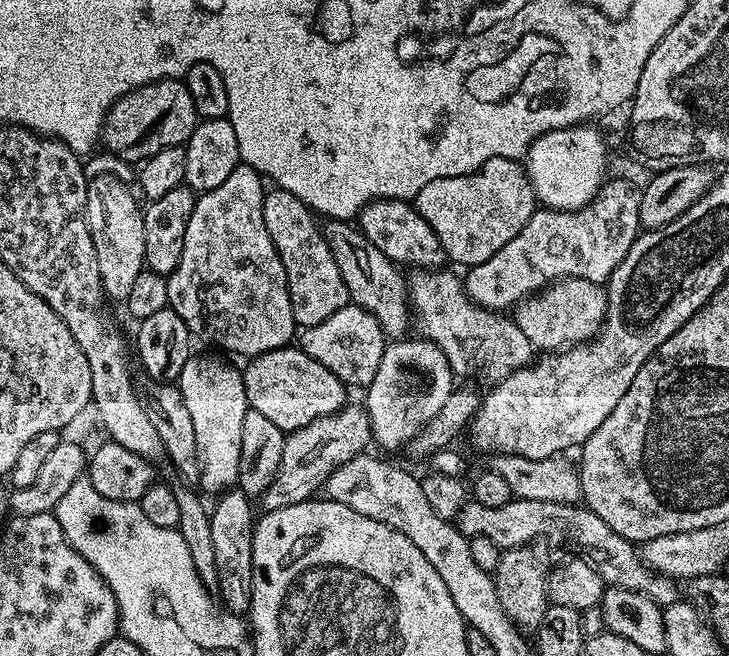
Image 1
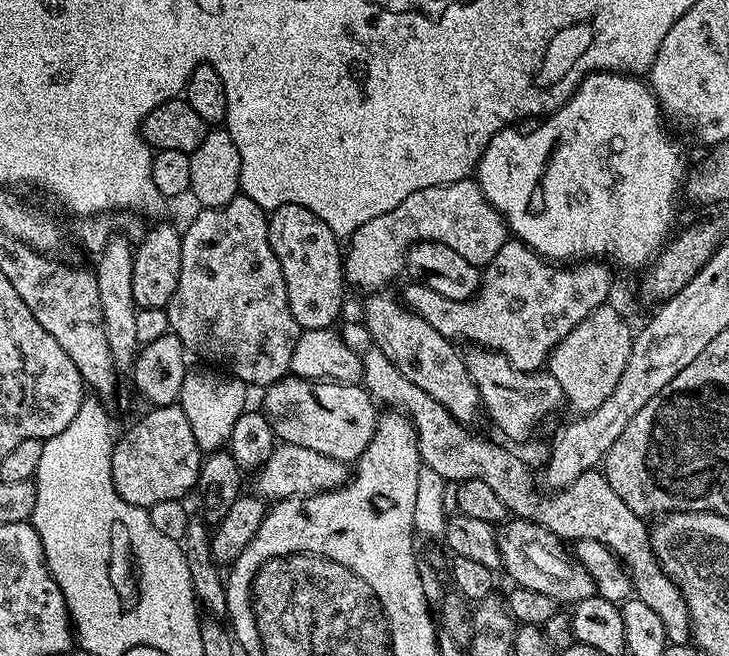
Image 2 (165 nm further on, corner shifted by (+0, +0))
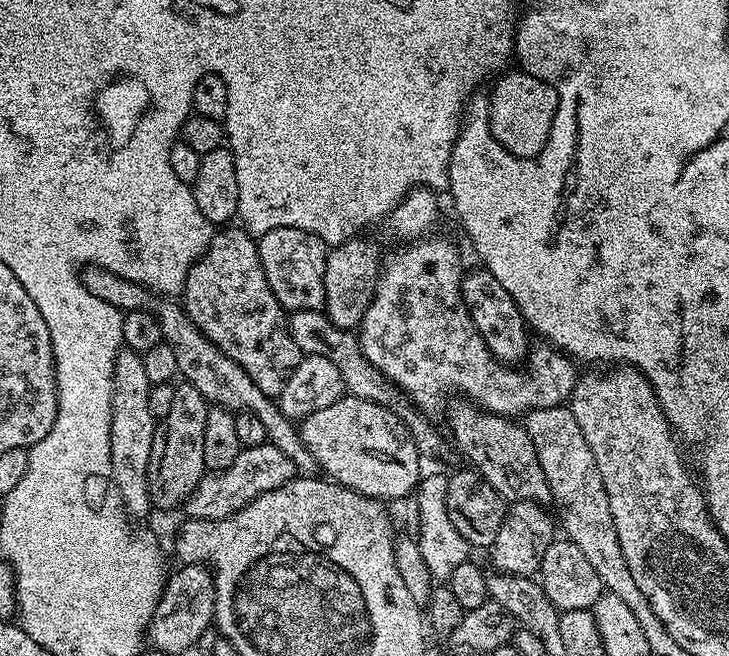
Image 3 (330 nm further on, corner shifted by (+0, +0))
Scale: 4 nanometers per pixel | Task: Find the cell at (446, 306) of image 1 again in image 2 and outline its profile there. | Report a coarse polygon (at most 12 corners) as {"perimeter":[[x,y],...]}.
{"perimeter":[[489,350],[464,356],[486,416],[524,440],[564,400],[547,370]]}

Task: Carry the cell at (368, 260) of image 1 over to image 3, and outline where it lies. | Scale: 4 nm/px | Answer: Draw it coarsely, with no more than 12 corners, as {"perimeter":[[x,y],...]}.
{"perimeter":[[447,409],[465,461],[505,502],[550,493],[523,423]]}

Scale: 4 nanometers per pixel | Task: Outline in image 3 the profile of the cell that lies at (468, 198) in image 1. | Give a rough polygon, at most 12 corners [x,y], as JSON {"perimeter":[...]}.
{"perimeter":[[372,240],[328,253],[323,311],[359,329],[382,271]]}

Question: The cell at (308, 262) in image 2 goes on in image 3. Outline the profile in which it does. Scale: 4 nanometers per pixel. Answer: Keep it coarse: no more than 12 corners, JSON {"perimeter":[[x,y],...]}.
{"perimeter":[[306,230],[259,237],[285,310],[323,309],[330,248]]}

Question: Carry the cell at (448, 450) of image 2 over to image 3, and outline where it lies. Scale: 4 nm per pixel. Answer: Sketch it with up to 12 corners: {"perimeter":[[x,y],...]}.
{"perimeter":[[298,310],[288,329],[301,353],[325,356],[351,395],[391,408],[421,457],[444,440],[362,354],[355,331],[323,310]]}

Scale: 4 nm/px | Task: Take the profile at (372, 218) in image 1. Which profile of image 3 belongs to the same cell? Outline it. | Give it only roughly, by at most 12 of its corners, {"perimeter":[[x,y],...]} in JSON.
{"perimeter":[[488,269],[463,273],[462,302],[493,358],[520,366],[524,315]]}

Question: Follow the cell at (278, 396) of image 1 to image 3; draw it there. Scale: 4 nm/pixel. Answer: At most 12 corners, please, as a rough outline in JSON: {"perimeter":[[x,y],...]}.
{"perimeter":[[345,394],[298,427],[319,471],[381,502],[422,457],[391,408]]}

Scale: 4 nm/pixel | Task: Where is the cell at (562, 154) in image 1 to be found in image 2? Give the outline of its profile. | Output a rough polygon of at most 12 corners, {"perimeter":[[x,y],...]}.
{"perimeter":[[592,72],[474,179],[549,262],[640,270],[684,156],[651,87]]}

